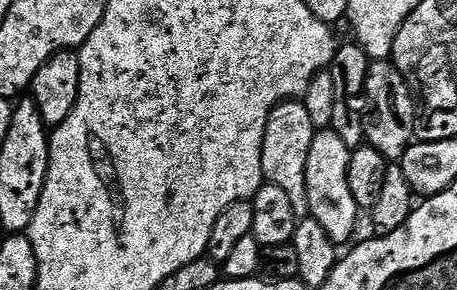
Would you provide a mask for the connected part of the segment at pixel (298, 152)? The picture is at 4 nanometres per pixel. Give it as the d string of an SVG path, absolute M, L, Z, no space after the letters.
M301 100L279 103L265 124L265 140L261 148L263 176L266 181L277 184L277 188L289 195L296 219L308 217L305 164L309 160L309 147L312 146L316 133L313 120L309 120L309 108L305 108Z

